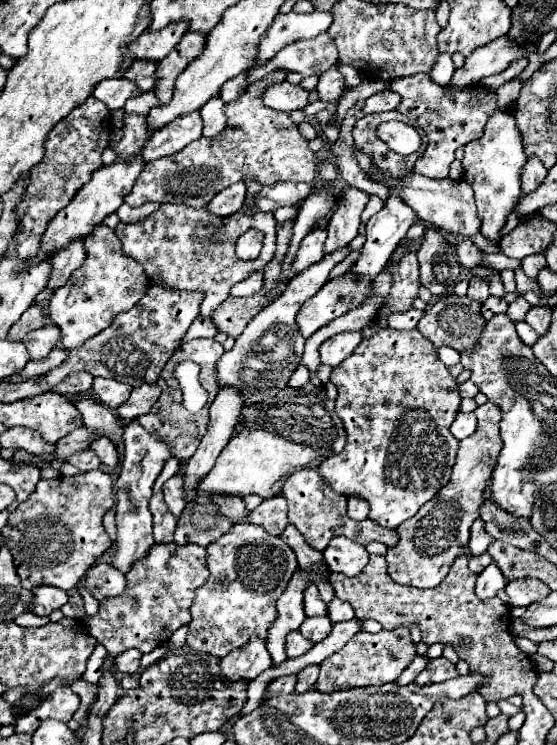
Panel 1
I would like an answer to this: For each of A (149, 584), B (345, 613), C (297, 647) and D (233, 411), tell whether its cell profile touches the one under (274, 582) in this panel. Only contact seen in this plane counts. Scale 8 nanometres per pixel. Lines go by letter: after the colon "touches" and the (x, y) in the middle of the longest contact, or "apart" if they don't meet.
A: touches (200, 586)
B: apart
C: apart
D: apart

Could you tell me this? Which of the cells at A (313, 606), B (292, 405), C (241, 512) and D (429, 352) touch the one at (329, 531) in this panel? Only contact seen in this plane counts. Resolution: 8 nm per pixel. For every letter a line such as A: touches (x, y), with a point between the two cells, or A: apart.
A: apart
B: touches (284, 480)
C: apart
D: touches (329, 485)

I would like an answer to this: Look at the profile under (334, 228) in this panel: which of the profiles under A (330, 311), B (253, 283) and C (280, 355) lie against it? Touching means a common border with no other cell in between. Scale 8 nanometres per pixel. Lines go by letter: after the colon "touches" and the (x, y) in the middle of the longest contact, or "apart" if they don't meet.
A: apart
B: apart
C: touches (336, 248)

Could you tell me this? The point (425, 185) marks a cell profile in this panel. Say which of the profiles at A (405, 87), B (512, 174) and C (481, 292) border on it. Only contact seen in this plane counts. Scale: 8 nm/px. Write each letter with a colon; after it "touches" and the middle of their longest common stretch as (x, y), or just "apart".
A: touches (428, 177)
B: touches (474, 202)
C: apart

